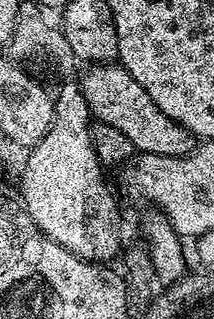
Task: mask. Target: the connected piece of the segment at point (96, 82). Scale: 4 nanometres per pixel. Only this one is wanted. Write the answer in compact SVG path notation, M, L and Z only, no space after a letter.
M121 64L91 65L80 75L80 83L91 115L98 122L116 128L116 132L124 132L124 136L132 140L135 151L179 158L194 149L194 135L164 116L164 112L152 104L152 96L148 96L148 92L144 92L144 88L132 80L132 76Z

